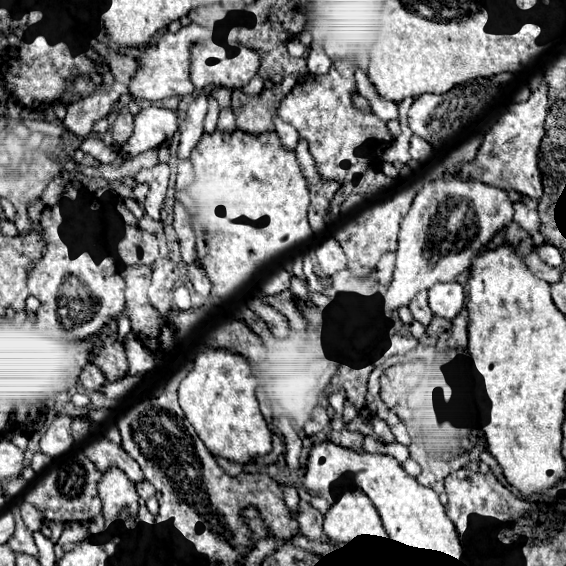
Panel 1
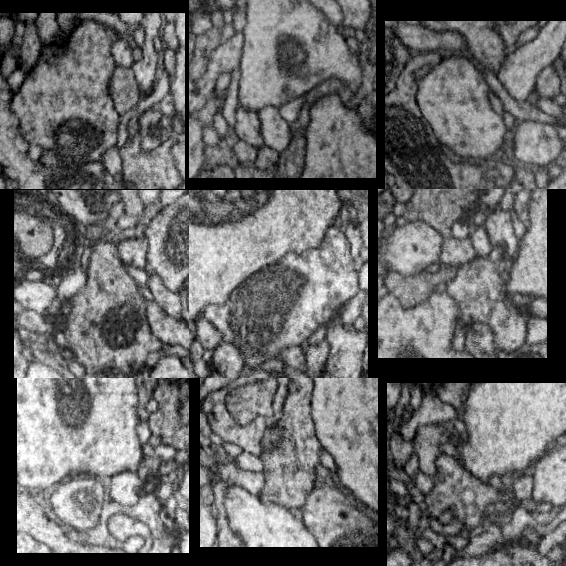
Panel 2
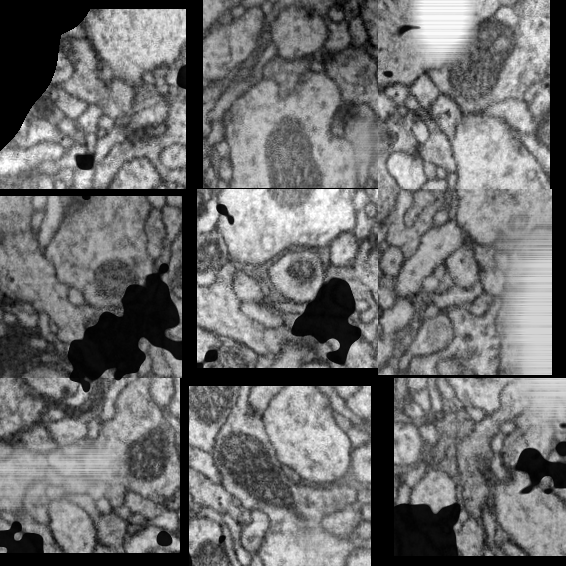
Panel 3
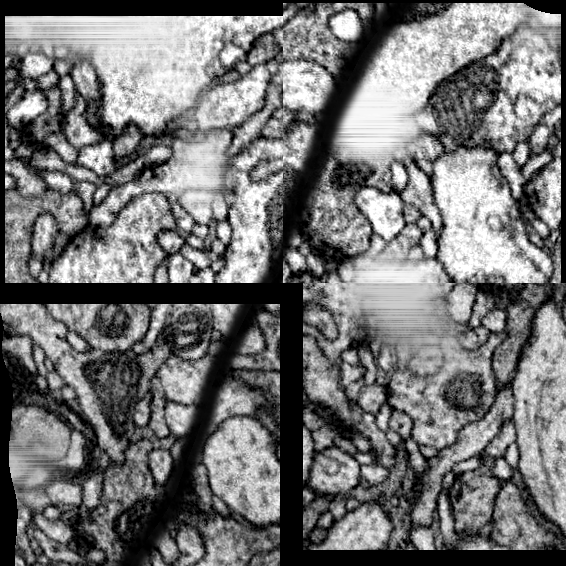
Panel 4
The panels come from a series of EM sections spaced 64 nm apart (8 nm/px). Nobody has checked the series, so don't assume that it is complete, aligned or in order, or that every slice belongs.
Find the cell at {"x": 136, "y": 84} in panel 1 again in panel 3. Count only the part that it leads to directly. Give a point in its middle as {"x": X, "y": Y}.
{"x": 225, "y": 49}

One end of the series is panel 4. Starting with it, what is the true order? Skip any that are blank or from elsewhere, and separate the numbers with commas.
4, 3, 2, 1

